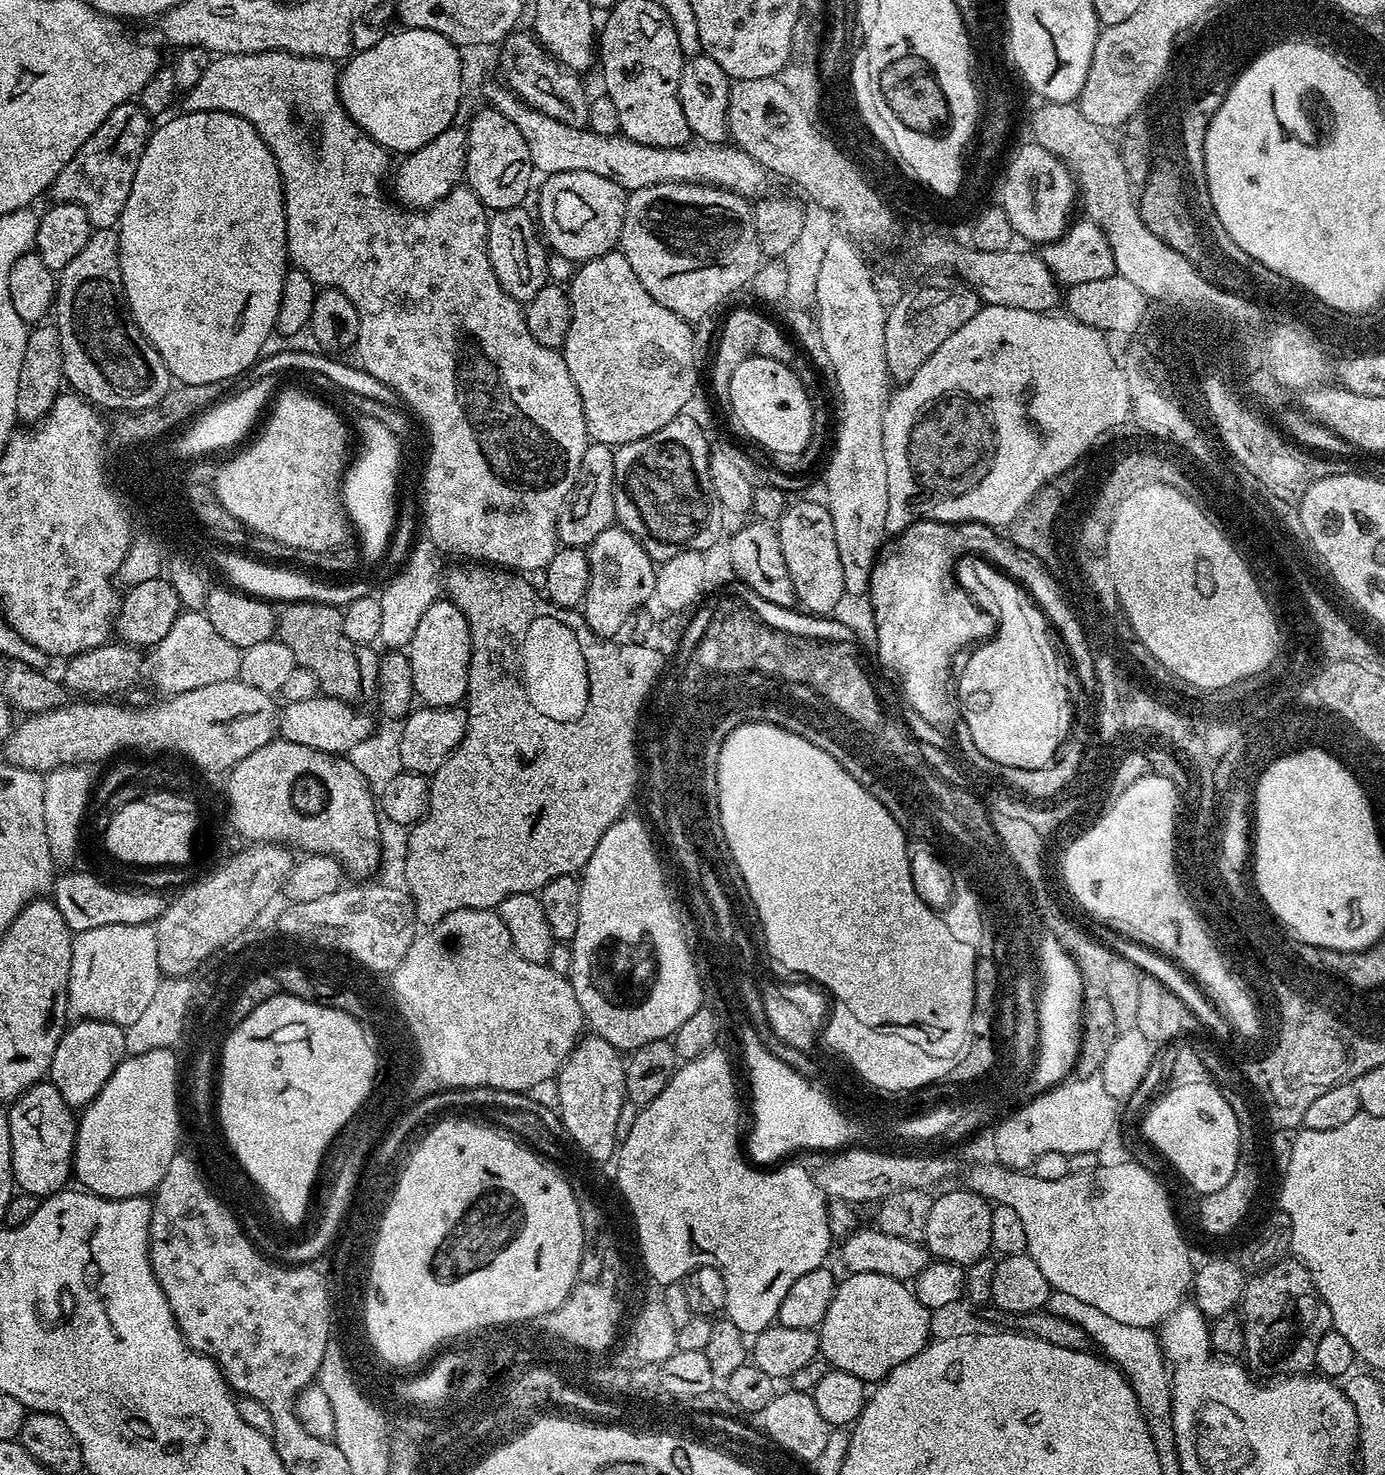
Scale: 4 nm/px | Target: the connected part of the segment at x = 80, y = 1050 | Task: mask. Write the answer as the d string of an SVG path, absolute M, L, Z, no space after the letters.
M77 1019L71 1026L65 1027L62 1038L54 1050L54 1058L50 1062L47 1079L58 1090L58 1094L62 1094L62 1098L66 1098L69 1108L83 1110L100 1093L102 1086L106 1086L110 1074L114 1074L116 1067L126 1058L127 1050L124 1029L118 1027L117 1024L111 1024L109 1020Z

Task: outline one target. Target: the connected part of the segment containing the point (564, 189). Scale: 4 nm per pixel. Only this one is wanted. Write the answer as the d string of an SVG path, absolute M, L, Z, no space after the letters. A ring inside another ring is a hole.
M586 170L545 175L543 180L538 224L547 247L553 253L583 262L611 252L619 245L628 192L618 186L618 182L610 182L610 178L602 178L602 174L590 174Z

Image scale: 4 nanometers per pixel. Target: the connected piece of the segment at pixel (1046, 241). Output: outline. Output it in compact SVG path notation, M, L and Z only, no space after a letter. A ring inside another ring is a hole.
M1029 142L1025 148L1018 149L1016 157L1009 162L1008 177L998 204L1006 218L1010 218L1010 226L1019 239L1021 236L1039 246L1055 244L1069 231L1068 219L1072 216L1072 207L1078 204L1077 179L1059 156L1038 143Z

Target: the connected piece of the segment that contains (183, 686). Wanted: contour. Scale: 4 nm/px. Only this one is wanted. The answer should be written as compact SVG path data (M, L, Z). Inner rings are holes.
M184 610L174 622L174 626L170 626L166 638L162 638L162 642L155 644L147 655L146 676L149 676L153 686L161 688L164 694L198 690L198 686L210 686L214 682L237 679L240 674L240 653L241 649L226 642L226 638L222 638L222 634L218 634L218 630L214 630L214 626L210 626L210 618L203 611L188 612L188 610Z

